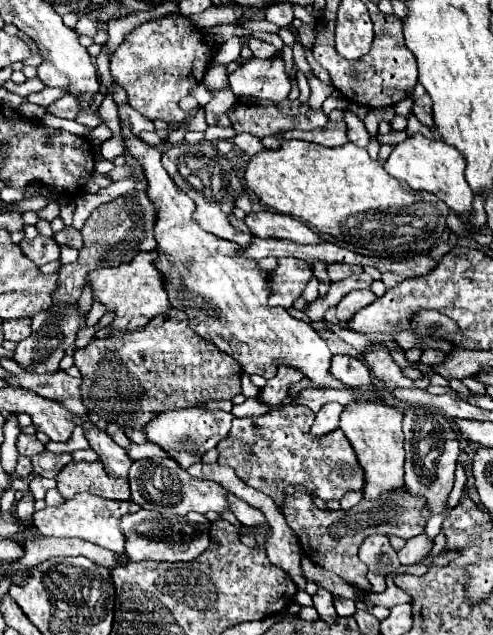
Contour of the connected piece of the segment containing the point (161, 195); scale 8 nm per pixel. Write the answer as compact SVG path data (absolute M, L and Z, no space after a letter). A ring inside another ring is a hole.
M121 122L119 126L121 126L123 142L125 142L125 156L127 154L133 156L141 164L145 178L147 178L147 196L155 208L155 242L157 242L157 254L159 254L153 264L157 264L161 276L165 276L165 288L167 288L171 306L185 310L185 314L189 316L191 328L197 334L213 340L221 352L227 352L229 356L233 356L241 364L241 370L245 374L255 372L255 374L261 374L263 378L275 376L277 366L281 366L281 364L287 364L287 366L301 370L305 378L289 390L291 396L299 396L299 392L305 388L347 388L345 384L341 384L339 380L335 380L329 374L331 352L329 352L325 340L321 340L319 334L311 328L311 324L289 316L285 308L273 308L267 304L267 300L271 296L271 288L269 288L271 272L261 270L255 260L241 258L239 256L241 246L237 246L229 240L221 240L221 238L213 236L211 232L205 232L193 220L193 200L185 192L179 192L177 184L173 184L167 170L163 168L161 152L155 146L145 144L139 136L135 136L127 124Z

